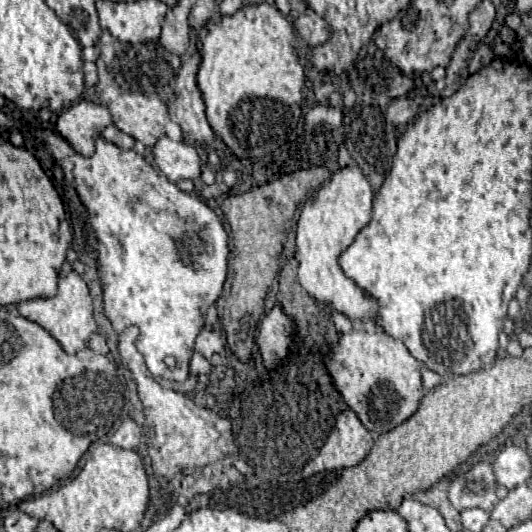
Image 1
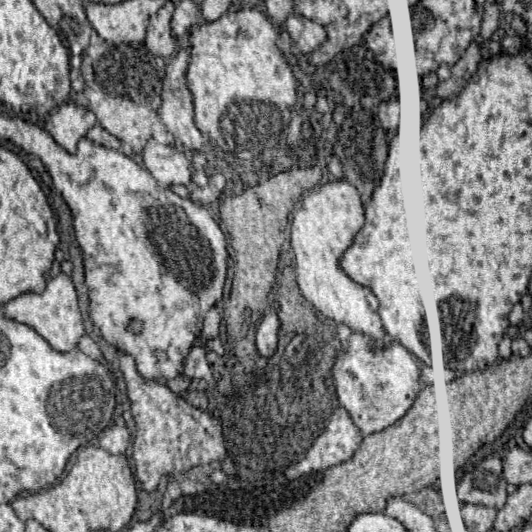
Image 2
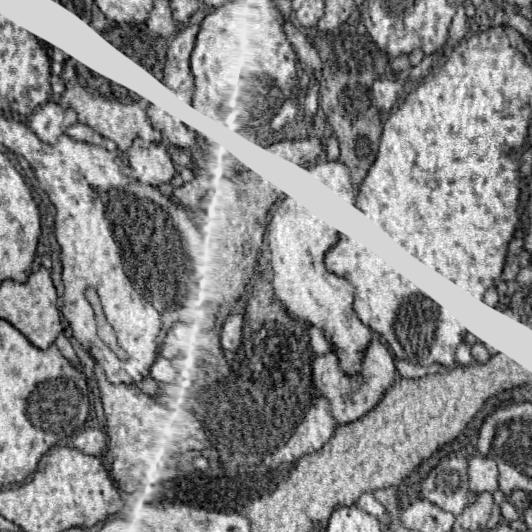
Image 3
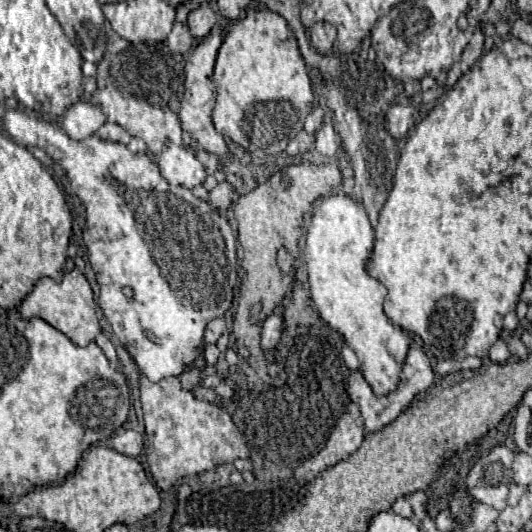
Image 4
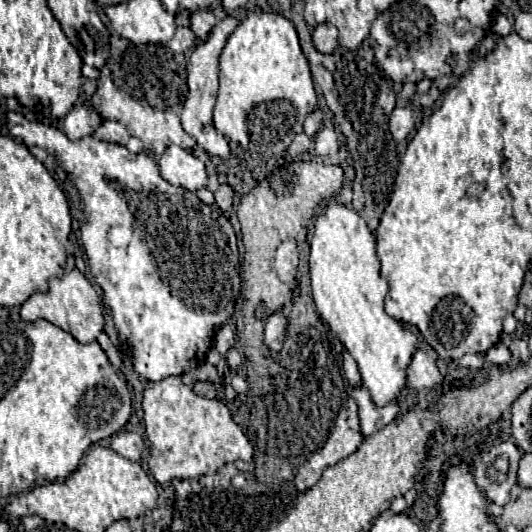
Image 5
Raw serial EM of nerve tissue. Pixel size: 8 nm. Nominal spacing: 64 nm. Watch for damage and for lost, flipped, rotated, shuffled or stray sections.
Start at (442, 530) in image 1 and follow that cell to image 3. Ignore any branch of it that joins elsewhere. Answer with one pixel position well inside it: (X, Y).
(368, 503)

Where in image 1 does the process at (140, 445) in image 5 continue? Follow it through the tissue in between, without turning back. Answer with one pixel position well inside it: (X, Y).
(129, 435)

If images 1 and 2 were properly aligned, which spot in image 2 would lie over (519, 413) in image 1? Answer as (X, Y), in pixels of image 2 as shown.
(523, 412)

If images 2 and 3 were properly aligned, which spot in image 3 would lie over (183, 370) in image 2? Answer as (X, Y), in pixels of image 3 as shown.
(149, 376)

